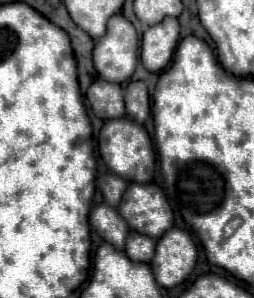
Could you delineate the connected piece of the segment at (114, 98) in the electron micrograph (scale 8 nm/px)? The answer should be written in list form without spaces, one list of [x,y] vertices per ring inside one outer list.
[[[96,79],[88,93],[86,93],[92,113],[100,119],[116,119],[126,115],[126,105],[124,105],[124,91],[122,85],[118,83],[108,83],[104,79]]]

